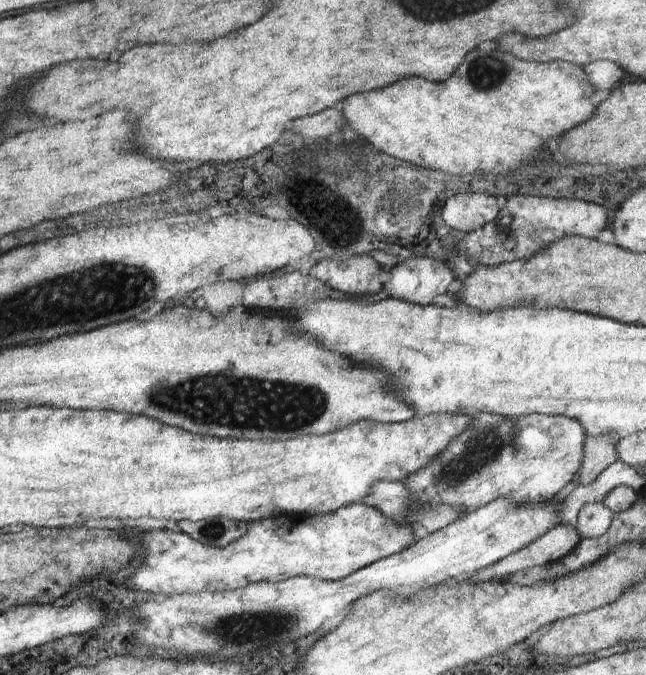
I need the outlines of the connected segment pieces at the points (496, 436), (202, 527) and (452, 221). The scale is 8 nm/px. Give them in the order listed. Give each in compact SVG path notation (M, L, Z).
M481 412L468 424L468 428L458 434L450 446L434 456L428 466L416 470L414 474L406 476L404 485L410 494L416 498L418 506L450 506L462 510L476 511L484 505L490 504L498 498L510 498L514 504L540 504L552 500L568 482L570 482L584 456L584 440L588 434L584 428L566 416L548 416L532 413L515 417L500 416Z
M225 516L198 521L182 520L177 523L184 534L210 548L226 548L234 540L242 538L249 527L247 522L232 520Z
M462 193L452 196L444 204L442 218L454 230L472 232L498 218L498 201L480 193Z

